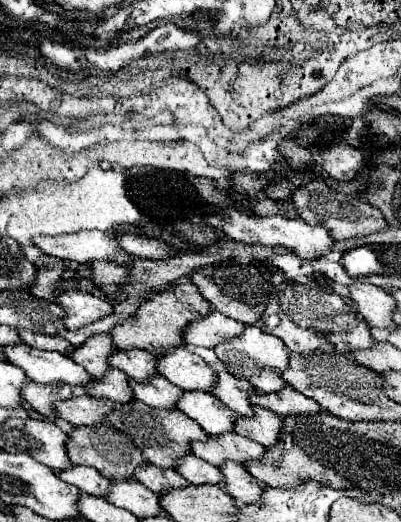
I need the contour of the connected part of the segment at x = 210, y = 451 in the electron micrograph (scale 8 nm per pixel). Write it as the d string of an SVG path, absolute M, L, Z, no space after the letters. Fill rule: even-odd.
M236 432L222 434L222 436L210 436L208 442L194 442L192 452L206 460L212 466L222 466L222 462L238 462L246 466L248 462L262 460L266 448L260 446L258 442L252 442L248 438L242 438Z

